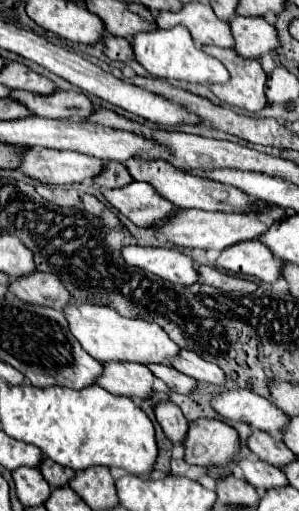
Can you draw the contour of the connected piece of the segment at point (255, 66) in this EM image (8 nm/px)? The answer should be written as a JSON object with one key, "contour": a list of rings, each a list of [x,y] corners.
{"contour":[[[213,45],[203,47],[209,55],[217,57],[231,73],[229,83],[213,85],[211,91],[223,101],[233,107],[245,109],[245,111],[261,111],[267,105],[265,97],[265,81],[267,75],[259,61],[241,57],[235,49],[221,49]]]}

